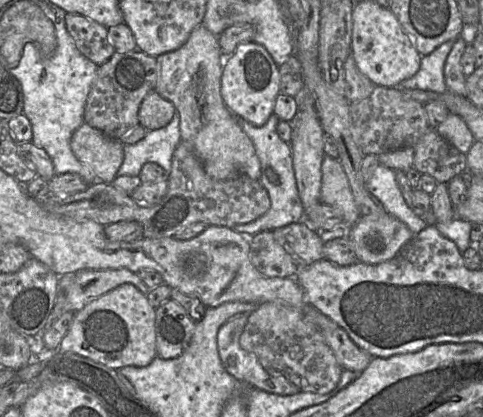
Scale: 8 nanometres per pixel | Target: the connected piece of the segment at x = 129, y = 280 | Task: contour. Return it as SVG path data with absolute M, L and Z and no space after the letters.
M125 269L81 270L76 272L68 288L64 311L76 313L92 300L123 284L133 285L145 296L150 291L138 274Z

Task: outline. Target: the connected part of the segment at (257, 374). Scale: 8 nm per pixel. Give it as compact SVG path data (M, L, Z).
M237 314L218 330L217 349L225 370L245 386L267 393L292 395L301 392L295 384L270 375L254 353L241 348L239 338L247 324L248 315Z

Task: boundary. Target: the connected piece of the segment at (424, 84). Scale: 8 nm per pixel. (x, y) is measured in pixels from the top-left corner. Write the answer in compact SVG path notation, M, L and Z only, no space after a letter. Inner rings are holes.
M453 40L447 41L430 54L422 56L417 73L395 87L432 91L435 93L447 92L444 66L454 42Z

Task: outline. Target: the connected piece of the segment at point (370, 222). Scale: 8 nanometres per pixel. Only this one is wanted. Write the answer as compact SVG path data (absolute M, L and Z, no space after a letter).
M390 214L360 216L347 233L358 262L367 264L393 258L413 236L406 224Z

